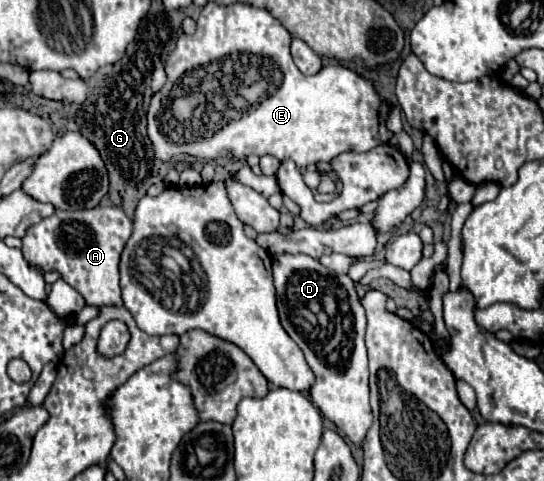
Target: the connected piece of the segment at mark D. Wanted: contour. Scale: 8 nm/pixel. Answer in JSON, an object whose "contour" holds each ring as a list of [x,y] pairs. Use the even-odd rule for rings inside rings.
{"contour":[[[304,254],[274,256],[272,268],[280,322],[304,352],[316,376],[316,384],[310,390],[312,404],[336,424],[348,442],[362,446],[372,426],[372,410],[368,402],[368,358],[364,346],[366,316],[364,308],[360,308],[356,284],[348,276],[338,276]]]}

